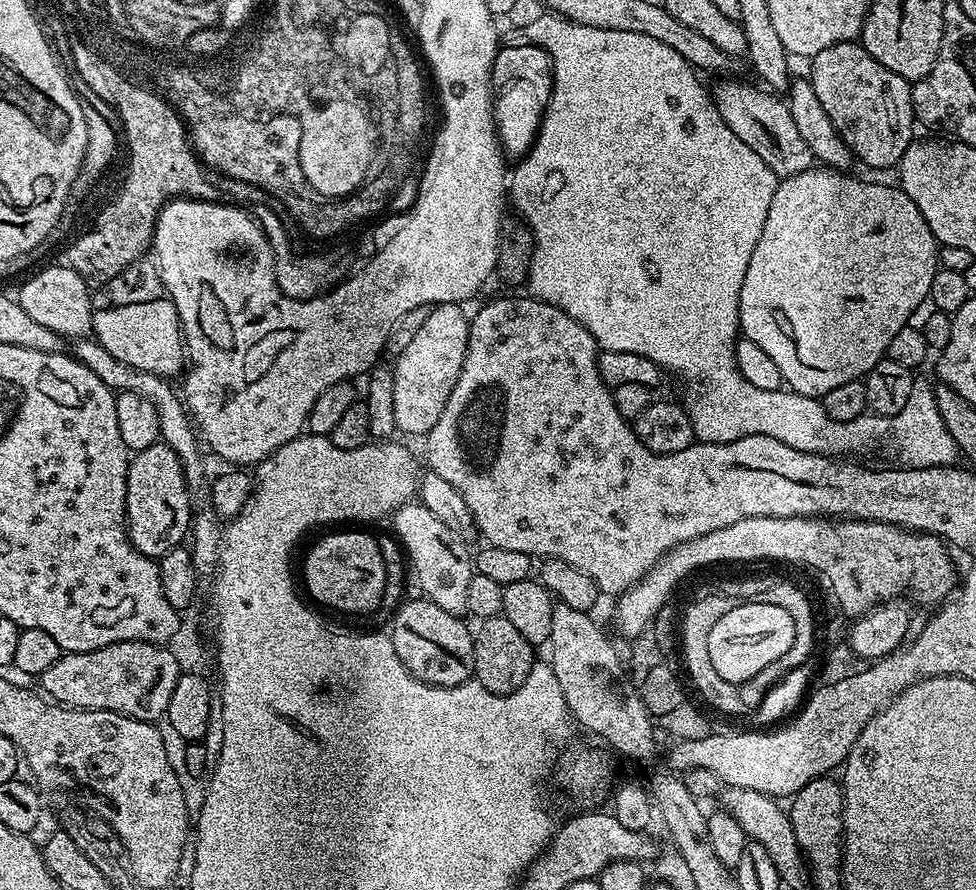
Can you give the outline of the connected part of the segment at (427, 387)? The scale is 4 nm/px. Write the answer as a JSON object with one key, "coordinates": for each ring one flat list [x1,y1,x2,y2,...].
{"coordinates":[[437,304,431,309,426,322,414,334,414,339,406,345,400,356,395,357,392,368,394,380,394,422,402,433,423,437,438,422,442,409,446,406,446,398,450,398,450,390,454,390,454,382,458,382,458,374,462,370,462,362,466,358,468,345,469,313,463,312,460,304]]}

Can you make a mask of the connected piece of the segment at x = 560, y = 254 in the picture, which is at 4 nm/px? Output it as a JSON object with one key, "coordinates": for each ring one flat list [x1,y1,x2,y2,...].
{"coordinates":[[545,14,542,18,538,18,534,22,530,22,530,26,525,28,509,27,508,33,503,33,502,40,507,44,539,44,545,51,548,52,549,58,552,60,552,78,553,88,552,96,549,97,547,107,544,110,543,120,540,123,540,130,536,136,536,141,515,166,516,169,511,169,510,172,510,200,516,203,516,208,519,215,522,217,525,224,532,230,532,237,536,239,536,249,532,255,532,265,530,266,530,274,528,275,527,287,530,289,531,295,537,300,544,300,550,306,558,306,558,310,562,310,566,314,570,314,570,318,574,318,574,322,578,322,582,326,586,326,586,330,590,330,590,334,596,339,597,349,609,352,610,350,627,350,629,354,642,354,642,358,650,358,650,362,654,362,665,373,677,372,684,380,693,380,694,383,700,384,700,396,696,396,692,400,692,404,687,405,688,417,692,423,692,429,696,435,696,440,701,444,729,444,738,438,746,438,754,434,766,434,770,438,778,438,778,442,786,442,792,444,794,450,805,452,806,454,818,454,819,456,831,456,833,458,844,458,849,454,847,452,868,452,871,448,881,448,884,452,896,452,895,463,906,468,947,468,955,465,958,460,958,449,954,438,950,438,950,430,946,430,946,422,942,422,942,414,938,414,938,402,936,401,935,387,920,378,913,379,912,389,910,390,910,399,906,402,906,406,902,406,902,410,896,416,877,416,875,414,865,414,854,418,850,422,834,422,834,418,830,418,830,414,826,414,823,403,819,399,811,396,797,396,791,390,781,390,771,392,770,390,758,390,758,386,753,386,750,382,746,382,746,378,742,378,742,374,738,370,738,362,736,361,736,342,741,339,740,331,740,315,738,314,738,298,742,294,742,282,746,278,746,266,750,266,750,254,754,254,754,246,758,246,758,238,762,238,762,226,766,226,766,214,770,214,770,201,776,196,776,186,778,177,774,174,774,170,770,170,770,166,766,166,766,162,762,162,762,158,758,158,758,154,754,154,754,150,750,150,750,146,746,146,746,142,742,142,742,138,738,138,738,134,734,134,734,130,730,130,730,126,726,126,726,122,722,122,722,114,718,114,716,102,712,99,709,89,703,88,700,85,697,69,686,62,686,58,682,58,682,54,678,54,674,50,670,50,670,46,666,46,662,42,658,42,658,38,646,38,646,34,630,34,626,30,606,30,598,26,590,26,589,24,579,24,577,20,568,20,565,16,555,14]]}

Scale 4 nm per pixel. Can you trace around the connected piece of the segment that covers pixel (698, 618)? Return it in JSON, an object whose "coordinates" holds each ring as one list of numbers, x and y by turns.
{"coordinates":[[720,578,714,584,697,586,696,601,682,612,682,619,678,624,678,644,682,649,682,656,684,652,684,672,688,680,696,676,691,687,694,688,700,684,704,695,712,700,713,709,717,713,725,712,728,716,745,715,746,710,742,706,739,687,726,682,726,678,722,678,722,674,714,670,714,662,710,662,710,630,714,630,714,625,722,619,722,614,730,614,730,610,736,607,732,588,728,588,728,578]]}

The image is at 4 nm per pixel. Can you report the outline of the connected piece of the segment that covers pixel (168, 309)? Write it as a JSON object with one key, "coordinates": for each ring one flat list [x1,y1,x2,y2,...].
{"coordinates":[[167,298,138,302,134,306,114,306,110,310,95,310,92,313,91,335,102,347,110,350,118,362,126,362,126,366,165,378,179,377,185,371,186,349,182,325,175,306]]}

